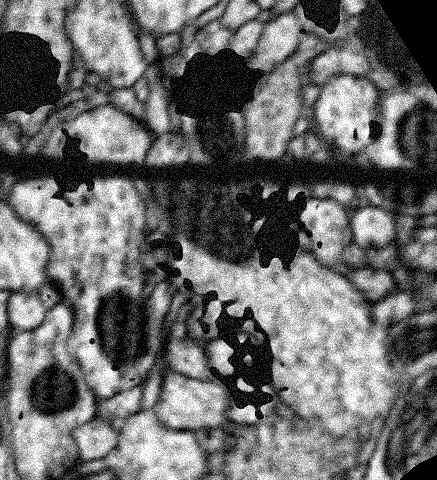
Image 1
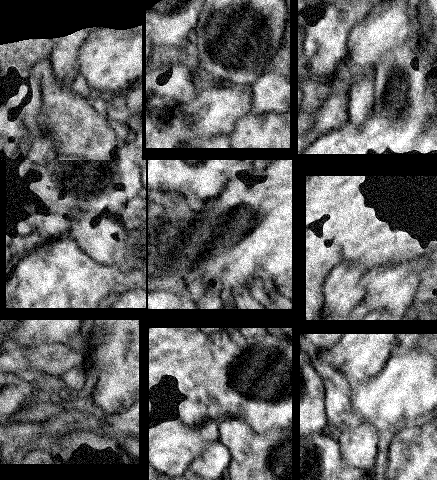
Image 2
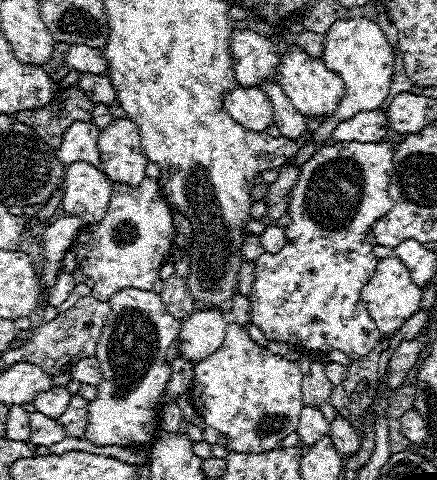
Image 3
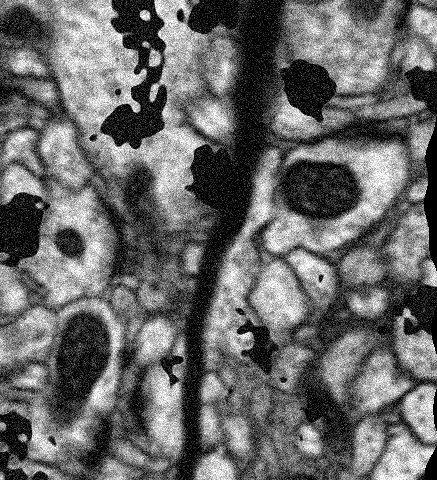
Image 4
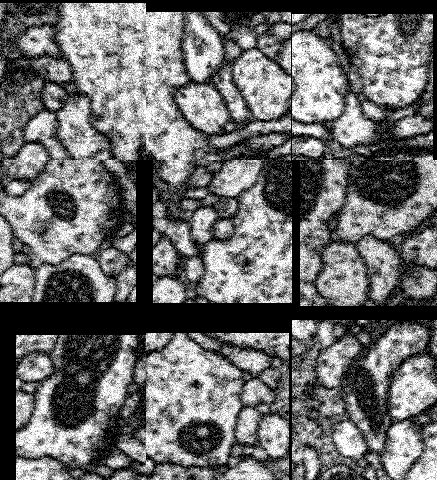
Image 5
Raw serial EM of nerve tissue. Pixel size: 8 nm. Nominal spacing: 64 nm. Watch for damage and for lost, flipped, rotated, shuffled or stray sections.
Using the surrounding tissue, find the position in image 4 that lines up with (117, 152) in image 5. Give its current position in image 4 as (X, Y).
(103, 167)

